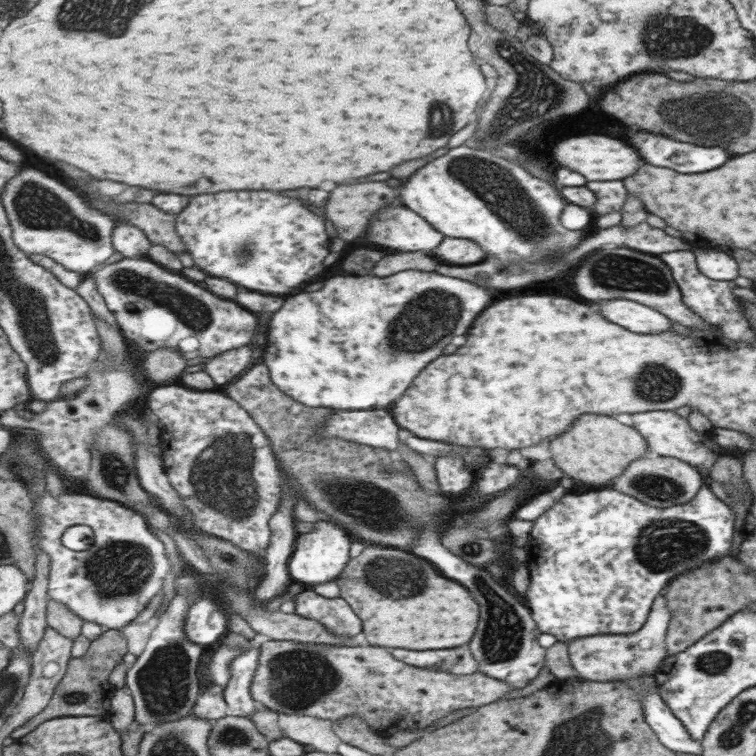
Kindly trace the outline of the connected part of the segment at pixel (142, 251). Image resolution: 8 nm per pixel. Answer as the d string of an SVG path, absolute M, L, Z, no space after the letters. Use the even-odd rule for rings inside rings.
M120 223L115 228L114 246L124 258L150 256L155 244L139 226L130 223Z

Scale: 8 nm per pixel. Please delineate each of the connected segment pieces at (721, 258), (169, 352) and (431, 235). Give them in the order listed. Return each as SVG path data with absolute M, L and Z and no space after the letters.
M700 248L696 253L697 261L700 265L700 271L712 280L733 281L739 276L737 262L734 258L724 254L724 252L714 252Z
M161 348L148 355L147 378L158 384L176 382L188 368L188 358L176 348Z
M390 206L370 224L370 232L364 238L398 252L416 252L434 250L444 236L416 212L404 206Z

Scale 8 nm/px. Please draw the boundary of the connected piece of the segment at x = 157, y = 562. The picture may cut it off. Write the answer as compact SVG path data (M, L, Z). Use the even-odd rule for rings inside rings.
M78 491L43 496L37 500L34 511L37 512L41 524L39 548L45 550L52 559L49 594L57 605L66 604L72 612L82 616L86 622L102 624L106 630L122 631L148 608L154 596L158 596L164 590L172 564L166 556L166 544L150 530L151 524L142 512L118 501ZM78 524L90 526L95 532L95 540L88 548L76 551L64 546L62 538L66 530Z

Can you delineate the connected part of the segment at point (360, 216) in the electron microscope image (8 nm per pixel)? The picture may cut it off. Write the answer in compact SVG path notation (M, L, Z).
M386 182L342 184L330 192L324 206L324 216L336 226L342 240L354 240L366 230L368 218L392 200L394 190Z

